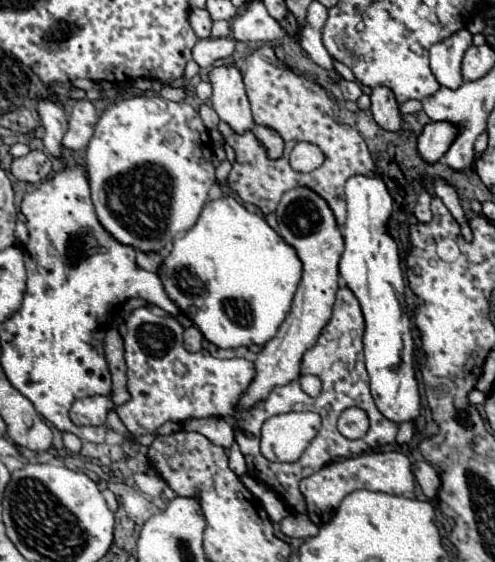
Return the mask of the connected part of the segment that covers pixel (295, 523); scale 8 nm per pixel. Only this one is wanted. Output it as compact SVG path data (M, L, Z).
M291 513L291 515L287 515L287 517L281 521L281 531L283 531L287 537L307 539L307 537L317 535L319 527L317 527L317 525L315 525L307 515Z

